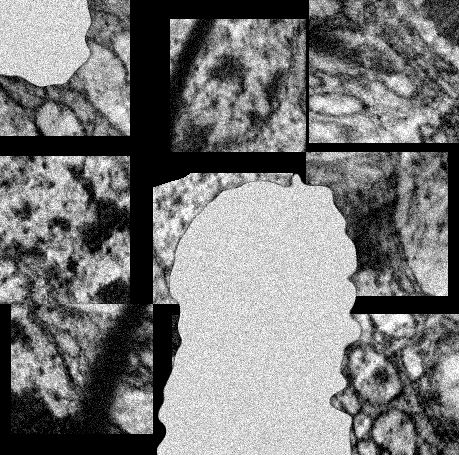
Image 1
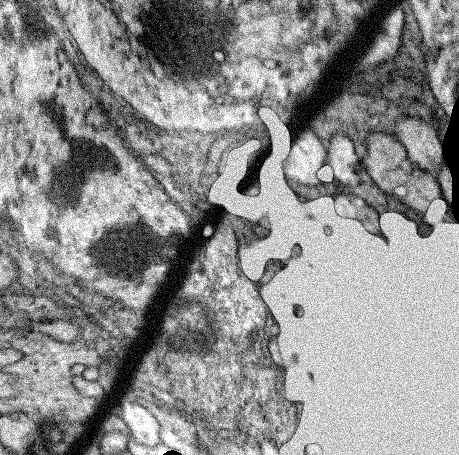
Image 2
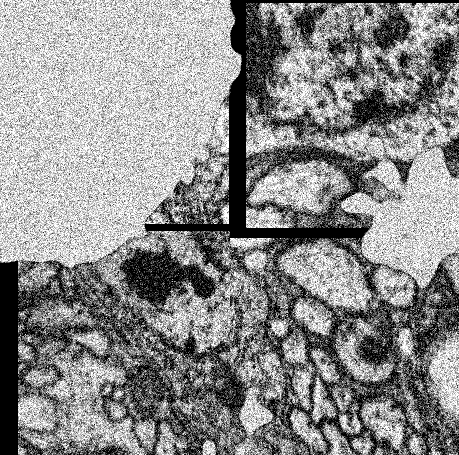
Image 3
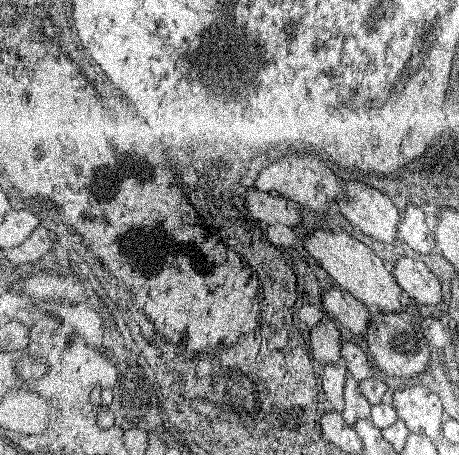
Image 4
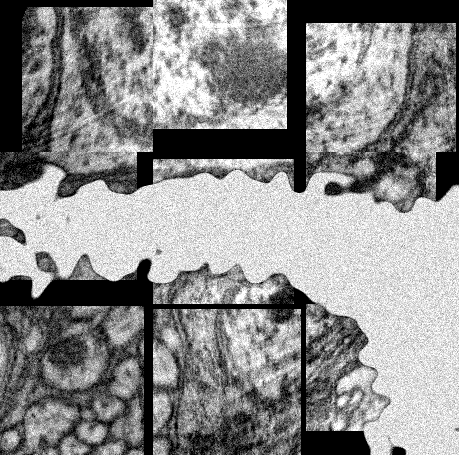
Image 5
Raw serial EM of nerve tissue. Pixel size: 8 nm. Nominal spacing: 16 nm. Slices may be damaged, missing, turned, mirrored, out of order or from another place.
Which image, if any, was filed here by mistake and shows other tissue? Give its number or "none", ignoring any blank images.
none

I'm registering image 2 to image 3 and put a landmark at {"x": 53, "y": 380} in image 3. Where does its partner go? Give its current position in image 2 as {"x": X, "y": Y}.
{"x": 15, "y": 359}

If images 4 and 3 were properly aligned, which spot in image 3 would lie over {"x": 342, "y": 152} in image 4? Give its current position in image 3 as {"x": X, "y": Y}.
{"x": 356, "y": 151}

